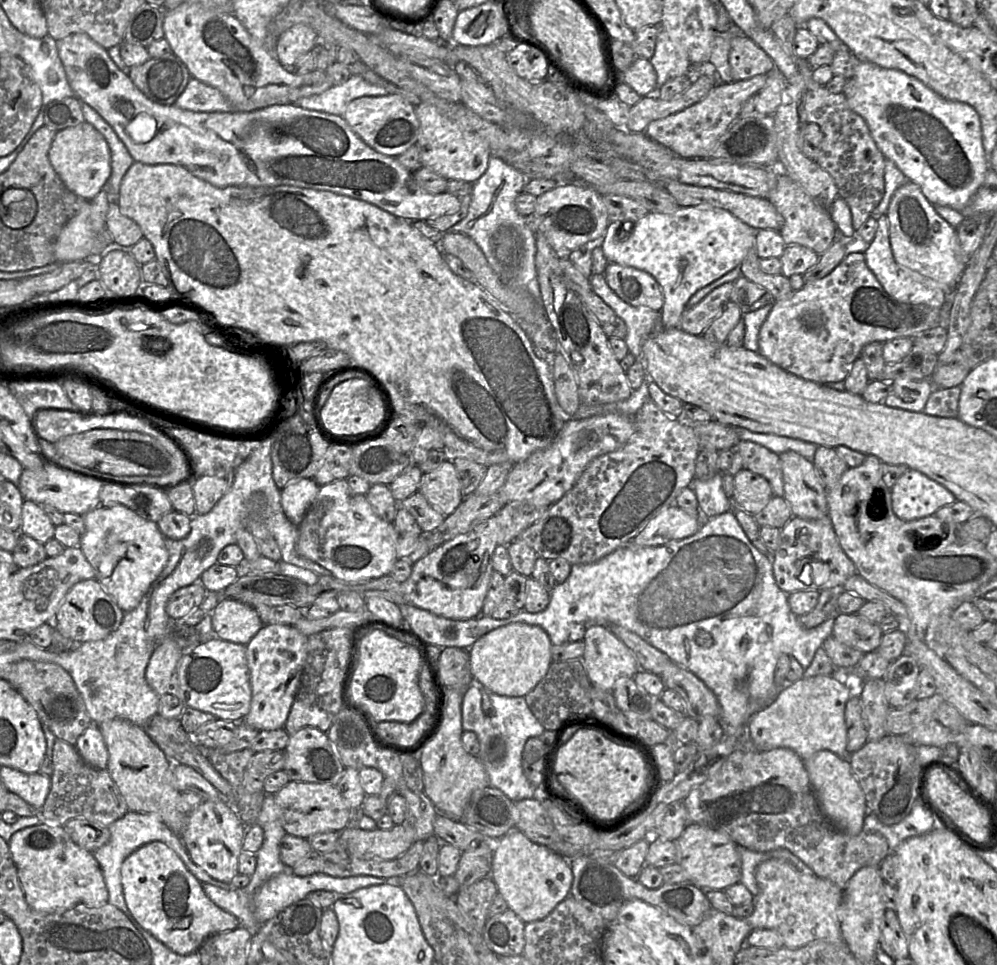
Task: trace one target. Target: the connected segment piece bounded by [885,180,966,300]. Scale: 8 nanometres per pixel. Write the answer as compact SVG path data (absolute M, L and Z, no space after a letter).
M909 180L895 190L885 216L889 221L890 245L895 261L940 285L948 293L949 300L966 267L956 229L937 213L918 185Z

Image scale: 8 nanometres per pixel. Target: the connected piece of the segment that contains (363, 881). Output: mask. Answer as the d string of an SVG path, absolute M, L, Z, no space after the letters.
M285 870L271 877L259 888L253 898L253 913L259 925L263 925L281 910L306 898L311 892L326 890L337 894L348 894L361 888L384 884L387 884L387 878L373 876L351 876L338 878L322 873L300 877L294 875L291 870Z

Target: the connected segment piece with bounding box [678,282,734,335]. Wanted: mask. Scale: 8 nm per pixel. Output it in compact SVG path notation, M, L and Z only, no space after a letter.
M726 282L716 287L697 304L686 308L681 316L678 328L692 335L702 335L719 315L722 306L729 301L733 284Z

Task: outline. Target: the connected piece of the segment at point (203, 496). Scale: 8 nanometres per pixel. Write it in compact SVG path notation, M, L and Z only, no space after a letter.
M234 471L217 472L211 476L201 476L193 484L196 514L204 515L216 505L231 488Z

